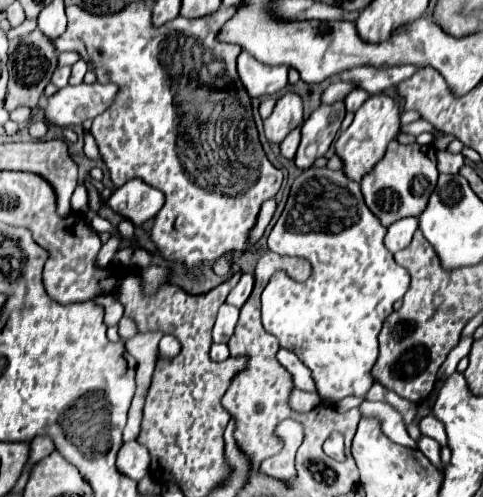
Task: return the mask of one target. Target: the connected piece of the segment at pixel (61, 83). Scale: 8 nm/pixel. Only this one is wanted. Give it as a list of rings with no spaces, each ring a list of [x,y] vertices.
[[[58,67],[52,75],[52,83],[60,89],[60,87],[66,87],[68,85],[68,79],[70,79],[70,67]]]

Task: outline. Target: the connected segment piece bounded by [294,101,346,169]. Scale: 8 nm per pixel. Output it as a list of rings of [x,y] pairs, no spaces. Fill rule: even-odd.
[[[338,101],[334,105],[320,105],[302,125],[302,141],[296,151],[294,163],[298,169],[308,169],[316,159],[324,157],[330,145],[336,139],[336,133],[342,125],[346,111],[344,103]]]

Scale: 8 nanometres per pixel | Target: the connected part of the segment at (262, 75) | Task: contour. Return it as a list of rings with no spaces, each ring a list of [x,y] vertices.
[[[242,51],[238,57],[238,75],[250,97],[280,93],[288,85],[288,67],[268,67]]]

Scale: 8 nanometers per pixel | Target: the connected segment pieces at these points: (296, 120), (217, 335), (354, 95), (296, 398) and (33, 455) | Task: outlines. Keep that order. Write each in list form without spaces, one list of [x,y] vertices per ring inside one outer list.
[[[286,91],[274,105],[272,115],[264,121],[266,139],[272,143],[282,143],[286,133],[302,123],[302,99],[294,91]]]
[[[224,303],[218,311],[218,319],[216,319],[216,325],[214,325],[214,331],[212,331],[212,337],[216,343],[222,343],[222,341],[228,341],[236,329],[236,321],[240,317],[240,309],[234,307],[234,305],[228,305]]]
[[[356,89],[356,91],[352,91],[352,93],[344,99],[344,103],[346,103],[346,109],[354,113],[354,111],[360,109],[360,105],[362,105],[366,99],[368,99],[368,93],[364,93],[364,89]]]
[[[292,387],[288,401],[292,409],[306,409],[306,411],[312,411],[316,405],[320,405],[320,397],[316,397],[316,393],[308,393],[298,387]]]
[[[38,435],[30,441],[30,455],[28,455],[28,465],[38,463],[40,459],[44,459],[46,455],[50,455],[54,451],[54,443],[50,437]]]

